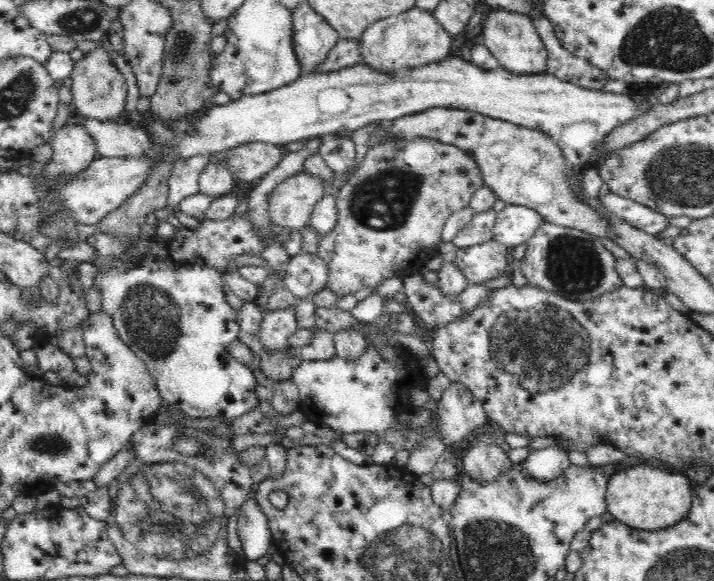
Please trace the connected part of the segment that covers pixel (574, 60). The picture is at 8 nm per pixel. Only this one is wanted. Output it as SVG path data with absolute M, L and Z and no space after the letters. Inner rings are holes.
M544 15L536 16L532 19L532 22L536 25L536 30L540 38L544 41L546 50L548 51L547 74L559 78L559 80L568 81L571 84L576 84L588 89L603 89L606 83L611 80L611 78L606 75L606 72L603 72L603 69L590 63L588 59L576 56L568 51L568 49L564 47L564 43L560 41L559 36L554 32L554 27L548 17Z

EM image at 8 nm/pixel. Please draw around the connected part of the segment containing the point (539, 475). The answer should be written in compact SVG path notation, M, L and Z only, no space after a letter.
M552 446L530 450L528 456L519 465L530 480L548 483L558 478L571 465L571 462L566 452Z

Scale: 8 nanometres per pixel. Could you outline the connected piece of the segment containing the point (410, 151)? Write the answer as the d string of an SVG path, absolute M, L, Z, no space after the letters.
M418 138L411 142L398 141L397 139L384 140L384 142L369 148L368 153L364 159L358 164L358 168L350 175L348 181L336 194L335 201L337 206L337 220L336 226L327 233L321 233L320 242L317 248L317 255L324 260L326 266L329 268L328 286L327 288L334 291L338 296L355 294L363 288L373 289L378 286L385 278L402 277L402 274L409 272L412 268L412 260L416 256L420 256L422 250L432 250L434 247L440 247L440 237L446 220L450 214L458 212L462 208L469 206L472 195L482 188L483 180L481 179L479 168L475 161L464 151L452 147L448 144L441 144L436 140L429 140Z

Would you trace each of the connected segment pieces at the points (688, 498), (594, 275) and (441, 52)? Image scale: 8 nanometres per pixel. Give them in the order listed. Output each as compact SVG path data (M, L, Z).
M648 465L628 466L626 469L612 474L609 478L605 492L606 511L610 512L616 520L627 524L629 527L645 531L658 531L660 528L674 526L688 516L693 502L691 490L694 485L684 474L672 473Z
M545 223L526 244L527 249L521 259L520 268L530 286L555 292L568 300L584 302L623 285L623 280L614 268L614 255L598 237L579 228Z
M414 7L399 15L381 18L369 24L359 36L359 53L361 62L384 75L439 63L450 56L452 37L446 29L438 24L433 13Z

